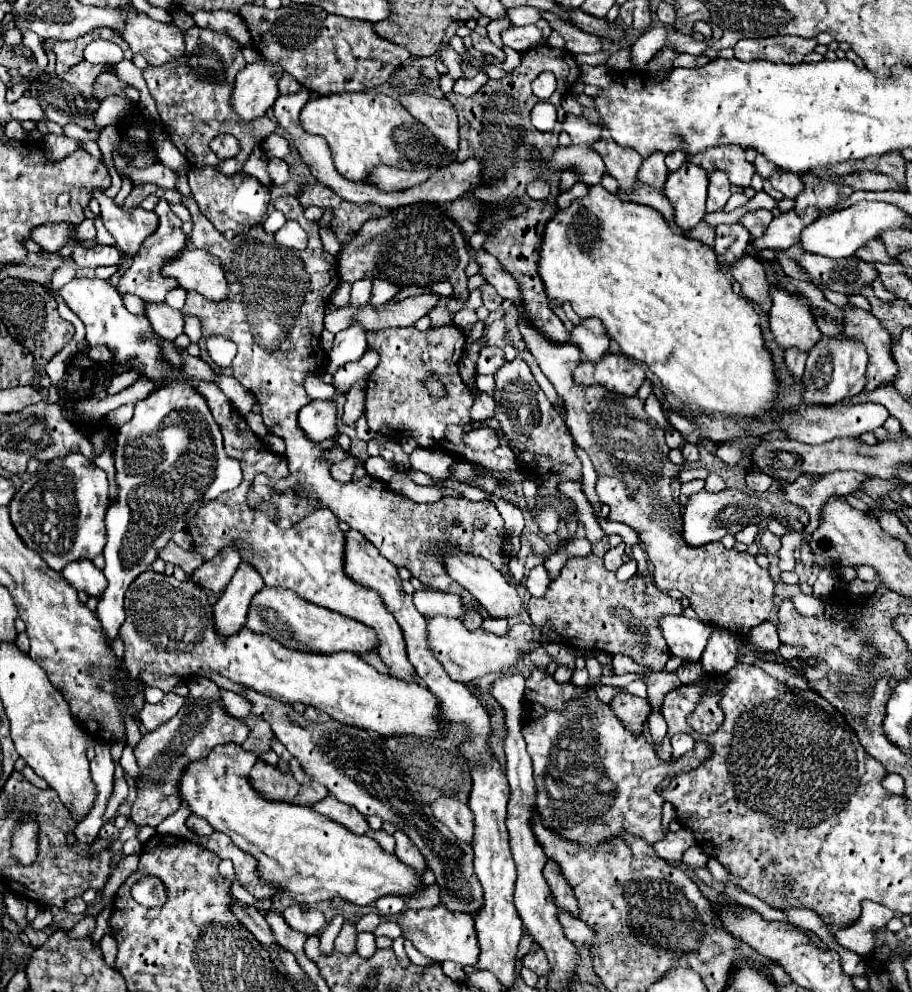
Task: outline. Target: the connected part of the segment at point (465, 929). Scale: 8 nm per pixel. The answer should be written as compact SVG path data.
M443 905L431 909L405 909L397 923L403 929L403 935L415 945L419 953L435 961L455 961L459 965L475 965L479 961L479 945L475 935L475 915L471 913L449 913Z

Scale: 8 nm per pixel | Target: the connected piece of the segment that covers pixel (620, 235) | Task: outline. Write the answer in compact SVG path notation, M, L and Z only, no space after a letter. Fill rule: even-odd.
M593 185L585 197L561 209L547 223L541 247L539 275L549 299L553 303L569 301L581 319L601 319L607 335L621 351L629 359L647 365L659 377L663 389L677 397L683 407L751 419L775 411L781 381L763 339L761 317L749 299L735 295L729 277L707 245L675 231L655 209L623 203L603 185Z

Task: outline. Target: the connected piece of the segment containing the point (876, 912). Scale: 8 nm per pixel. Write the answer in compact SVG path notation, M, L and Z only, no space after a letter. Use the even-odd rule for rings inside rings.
M863 901L861 907L861 917L853 925L837 929L835 941L861 957L869 957L875 949L875 935L895 917L895 913L873 901Z

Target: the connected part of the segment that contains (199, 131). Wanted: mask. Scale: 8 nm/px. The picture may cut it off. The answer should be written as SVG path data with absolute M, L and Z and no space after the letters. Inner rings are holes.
M195 25L187 31L183 57L169 65L147 65L147 69L143 69L143 77L157 103L167 135L193 167L213 167L227 177L241 173L243 163L249 159L253 149L259 147L267 135L275 133L277 125L267 115L255 119L255 123L239 123L239 115L231 111L231 87L235 87L235 75L245 65L237 41ZM225 133L231 133L239 141L239 153L231 159L219 159L209 147L211 139Z

